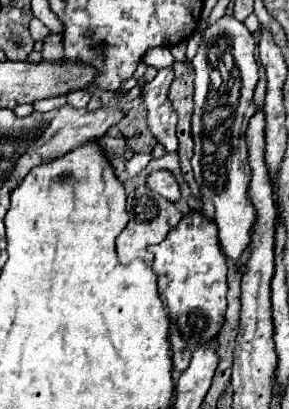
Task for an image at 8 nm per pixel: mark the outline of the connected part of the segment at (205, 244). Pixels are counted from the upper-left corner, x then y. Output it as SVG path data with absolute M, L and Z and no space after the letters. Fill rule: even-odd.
M197 211L185 213L181 223L169 231L165 241L151 247L153 259L153 271L157 273L157 289L165 297L169 319L173 325L177 325L179 333L189 345L203 345L213 341L221 327L223 327L223 313L227 309L227 263L219 249L219 237L217 237L217 225L215 221L203 217Z

